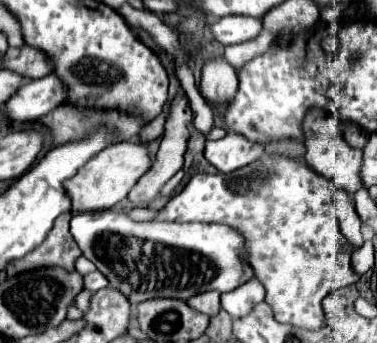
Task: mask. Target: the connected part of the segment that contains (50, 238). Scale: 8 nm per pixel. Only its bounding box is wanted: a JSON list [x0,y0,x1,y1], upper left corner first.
[21,213,81,269]

